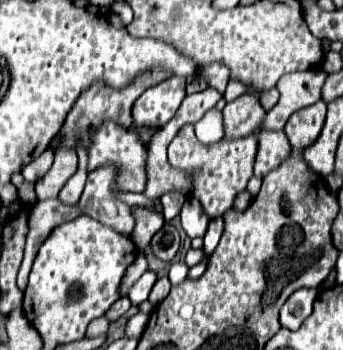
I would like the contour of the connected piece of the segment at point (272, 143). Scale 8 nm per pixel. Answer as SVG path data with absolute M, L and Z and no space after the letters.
M263 126L257 130L257 156L255 156L255 174L265 176L269 170L277 168L291 152L287 136L283 130L265 130Z

